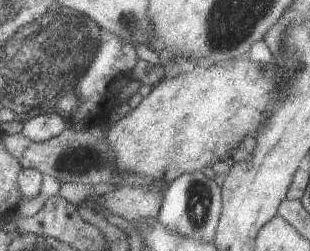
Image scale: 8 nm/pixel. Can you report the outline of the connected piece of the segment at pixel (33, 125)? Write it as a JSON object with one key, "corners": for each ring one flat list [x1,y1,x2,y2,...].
{"corners":[[58,110,53,113,41,113,24,124,23,133,38,143,60,136,68,128,71,120]]}

